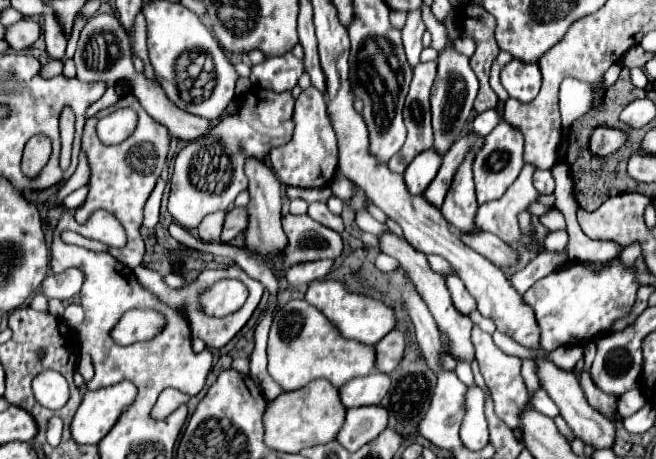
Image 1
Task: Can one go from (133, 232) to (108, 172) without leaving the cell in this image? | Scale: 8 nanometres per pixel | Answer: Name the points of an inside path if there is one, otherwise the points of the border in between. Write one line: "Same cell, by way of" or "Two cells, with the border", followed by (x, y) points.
Same cell, by way of (122, 202)

